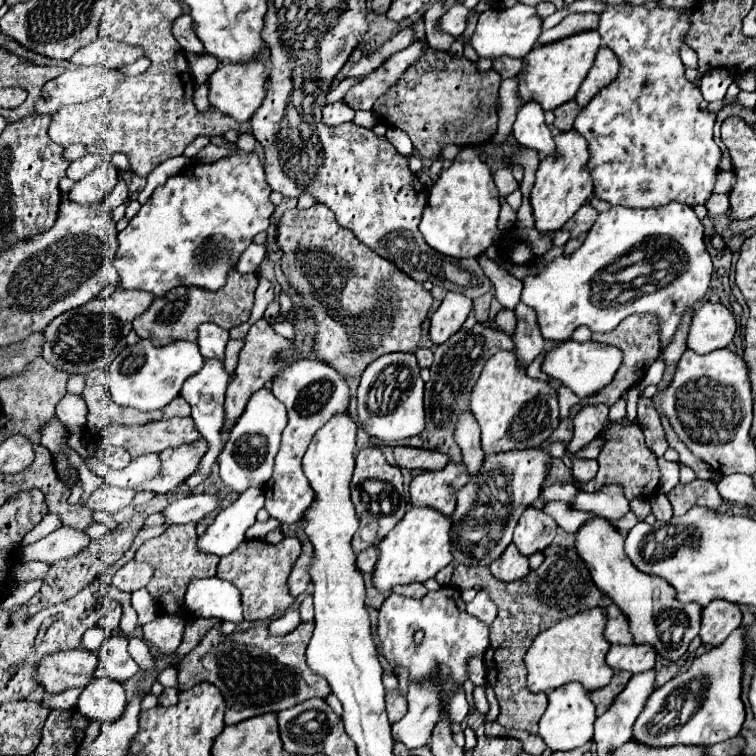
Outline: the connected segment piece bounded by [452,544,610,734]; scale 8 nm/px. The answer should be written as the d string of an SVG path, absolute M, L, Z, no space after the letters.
M552 544L544 550L544 556L546 558L538 570L530 572L524 580L516 580L512 584L500 584L500 580L492 580L488 568L472 568L458 564L452 574L454 588L466 590L470 586L474 588L474 584L486 586L490 598L498 606L498 618L490 626L490 646L484 652L486 682L494 688L494 694L500 704L498 724L508 730L528 730L534 734L538 734L536 724L544 714L548 698L544 692L528 692L524 652L542 630L554 626L564 616L574 616L590 608L606 608L610 604L610 600L594 586L584 560L574 548Z

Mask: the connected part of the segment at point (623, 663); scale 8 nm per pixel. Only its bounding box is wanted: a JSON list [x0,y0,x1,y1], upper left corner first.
[606,644,656,674]

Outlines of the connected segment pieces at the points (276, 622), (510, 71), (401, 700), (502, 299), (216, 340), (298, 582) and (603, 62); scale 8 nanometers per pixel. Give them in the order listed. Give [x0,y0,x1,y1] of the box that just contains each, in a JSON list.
[[270,610,300,636],[492,56,522,80],[386,690,406,724],[480,254,522,310],[198,322,228,358],[288,540,312,598],[576,47,618,106]]

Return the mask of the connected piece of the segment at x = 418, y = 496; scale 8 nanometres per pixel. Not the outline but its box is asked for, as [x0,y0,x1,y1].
[410,464,468,516]

